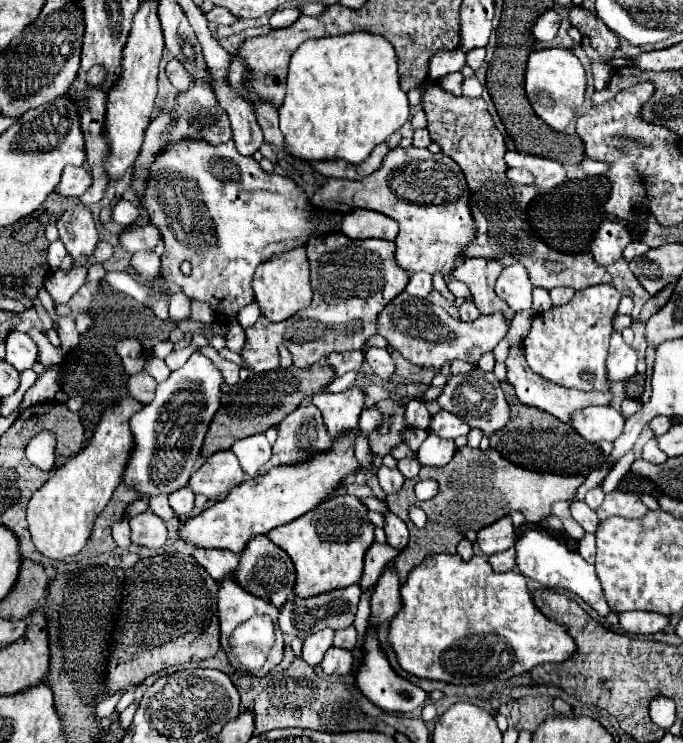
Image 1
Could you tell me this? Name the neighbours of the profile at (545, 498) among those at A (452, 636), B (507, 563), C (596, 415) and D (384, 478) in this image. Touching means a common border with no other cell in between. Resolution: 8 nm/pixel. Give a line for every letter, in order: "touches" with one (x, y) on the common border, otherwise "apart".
A: touches (427, 557)
B: apart
C: apart
D: touches (399, 490)

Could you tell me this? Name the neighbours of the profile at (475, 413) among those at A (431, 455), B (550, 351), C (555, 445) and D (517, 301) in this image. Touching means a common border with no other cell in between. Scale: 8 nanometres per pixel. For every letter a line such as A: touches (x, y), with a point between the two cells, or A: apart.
A: apart
B: apart
C: touches (509, 409)
D: apart

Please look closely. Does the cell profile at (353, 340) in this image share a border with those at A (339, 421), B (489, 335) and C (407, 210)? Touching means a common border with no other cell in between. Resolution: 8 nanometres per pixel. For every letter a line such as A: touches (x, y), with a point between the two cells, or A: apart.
A: apart
B: touches (383, 309)
C: touches (397, 262)

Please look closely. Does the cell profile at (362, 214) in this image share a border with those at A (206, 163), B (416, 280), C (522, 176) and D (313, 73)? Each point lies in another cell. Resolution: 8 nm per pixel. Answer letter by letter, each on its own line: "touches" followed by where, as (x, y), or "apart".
A: touches (341, 222)
B: apart
C: apart
D: apart

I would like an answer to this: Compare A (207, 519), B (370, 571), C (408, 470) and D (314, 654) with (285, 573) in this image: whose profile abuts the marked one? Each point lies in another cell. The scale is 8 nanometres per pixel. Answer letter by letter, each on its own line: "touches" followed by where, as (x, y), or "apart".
A: touches (250, 539)
B: apart
C: apart
D: apart

